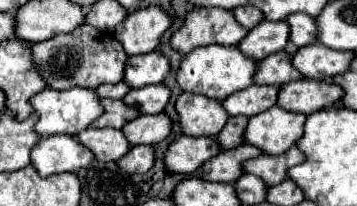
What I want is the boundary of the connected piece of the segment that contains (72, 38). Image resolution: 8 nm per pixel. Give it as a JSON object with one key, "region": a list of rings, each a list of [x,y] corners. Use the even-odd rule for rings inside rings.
{"region":[[[81,25],[73,33],[59,33],[47,41],[33,43],[29,49],[37,71],[45,77],[45,83],[51,89],[95,89],[103,83],[119,83],[123,79],[123,67],[127,61],[123,47],[109,31],[99,31],[89,25],[87,29]]]}

